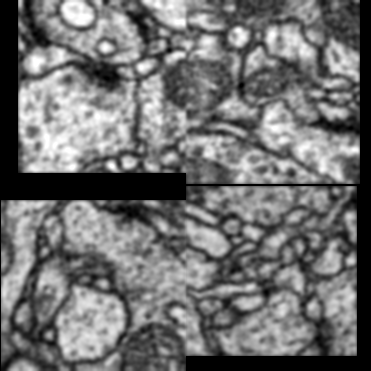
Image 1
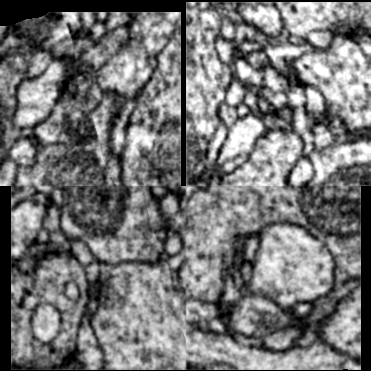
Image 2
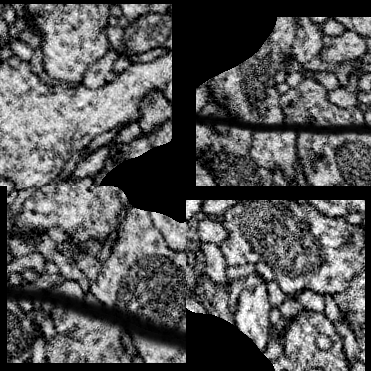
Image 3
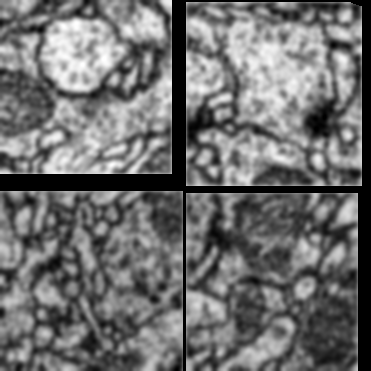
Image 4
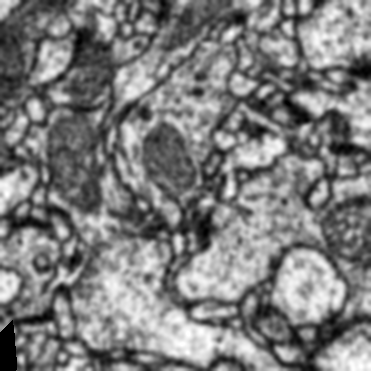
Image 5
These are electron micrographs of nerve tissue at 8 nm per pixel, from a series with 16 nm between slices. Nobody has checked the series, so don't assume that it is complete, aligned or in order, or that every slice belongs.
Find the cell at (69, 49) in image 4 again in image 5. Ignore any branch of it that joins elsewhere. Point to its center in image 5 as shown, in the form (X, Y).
(305, 290)

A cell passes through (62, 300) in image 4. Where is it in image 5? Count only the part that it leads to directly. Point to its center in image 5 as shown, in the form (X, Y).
(275, 45)

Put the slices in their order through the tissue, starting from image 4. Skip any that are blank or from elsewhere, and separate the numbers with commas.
4, 1, 2, 3, 5

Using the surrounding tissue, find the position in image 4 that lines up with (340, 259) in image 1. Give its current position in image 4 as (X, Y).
(47, 305)

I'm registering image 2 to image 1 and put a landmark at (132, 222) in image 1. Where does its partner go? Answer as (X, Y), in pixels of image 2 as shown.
(186, 215)

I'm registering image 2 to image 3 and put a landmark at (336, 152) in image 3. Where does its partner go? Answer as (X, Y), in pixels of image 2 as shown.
(166, 121)

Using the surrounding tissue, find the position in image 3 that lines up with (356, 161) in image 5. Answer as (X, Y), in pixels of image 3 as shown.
(93, 254)

